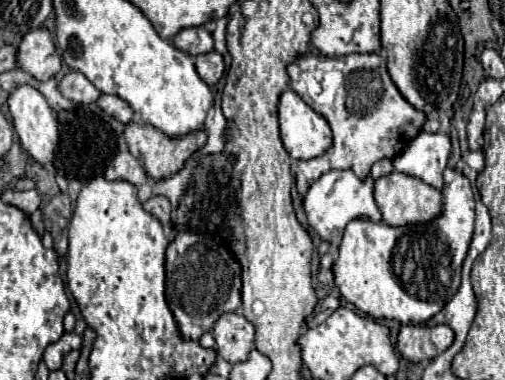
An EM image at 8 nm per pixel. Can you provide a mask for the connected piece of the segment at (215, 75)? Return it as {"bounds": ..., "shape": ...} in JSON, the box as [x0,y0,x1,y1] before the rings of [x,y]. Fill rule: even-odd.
{"bounds":[195,51,225,85],"shape":[[[217,51],[197,55],[197,57],[195,57],[195,67],[197,67],[199,77],[201,77],[207,85],[215,85],[215,83],[221,79],[223,71],[225,71],[223,57],[221,57]]]}

